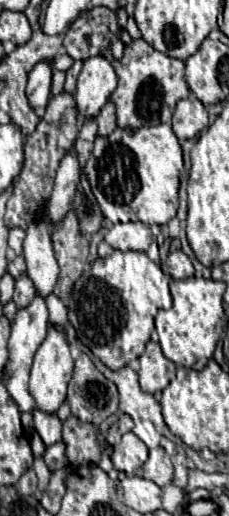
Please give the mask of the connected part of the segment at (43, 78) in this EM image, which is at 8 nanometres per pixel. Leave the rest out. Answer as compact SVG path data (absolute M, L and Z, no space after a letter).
M40 62L28 76L26 96L34 110L44 108L50 98L50 82L52 82L52 66L48 62Z

